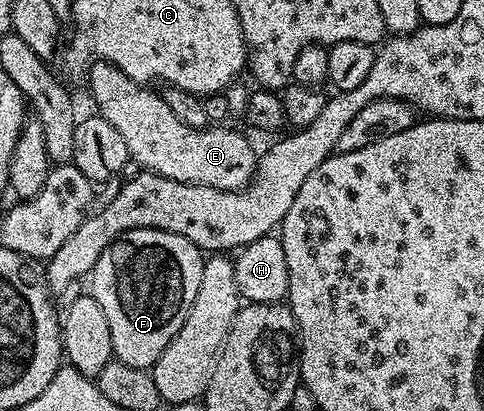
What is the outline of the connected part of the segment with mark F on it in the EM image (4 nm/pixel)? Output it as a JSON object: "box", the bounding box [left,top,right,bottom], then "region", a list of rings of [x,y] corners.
{"box":[89,228,204,370],"region":[[[149,228],[125,232],[101,252],[89,275],[89,294],[97,300],[97,304],[101,304],[101,312],[105,312],[105,320],[109,320],[111,352],[118,361],[133,364],[133,368],[142,370],[150,370],[155,365],[169,340],[173,340],[181,324],[185,324],[189,308],[193,308],[197,288],[201,288],[204,261],[199,247],[185,240],[185,236]]]}

